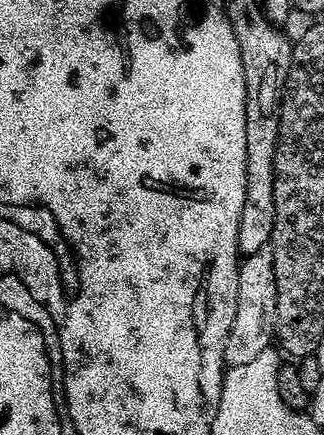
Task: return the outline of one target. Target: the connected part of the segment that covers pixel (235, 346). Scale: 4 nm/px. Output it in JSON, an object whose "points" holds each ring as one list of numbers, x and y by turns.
{"points":[[268,248,246,255,240,261,237,276,237,316,233,316,233,328,229,328,229,340,225,340,224,363,227,366,249,364,261,352,271,350,275,337,277,316,277,276,273,272,273,252]]}

